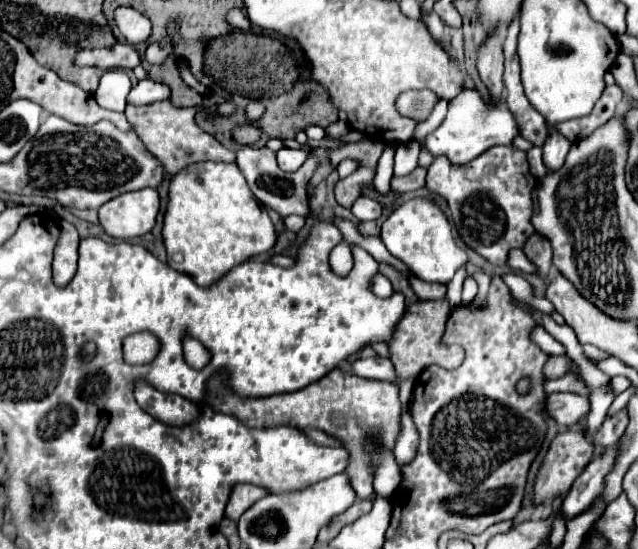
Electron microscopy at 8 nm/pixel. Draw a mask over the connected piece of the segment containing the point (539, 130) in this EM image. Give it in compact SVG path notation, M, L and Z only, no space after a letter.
M513 17L509 25L509 33L505 39L505 87L507 87L507 107L515 115L521 137L529 139L533 145L541 147L545 137L549 135L547 123L543 115L529 103L529 99L523 93L521 77L519 77L519 57L517 57L517 35L519 35L519 21Z

